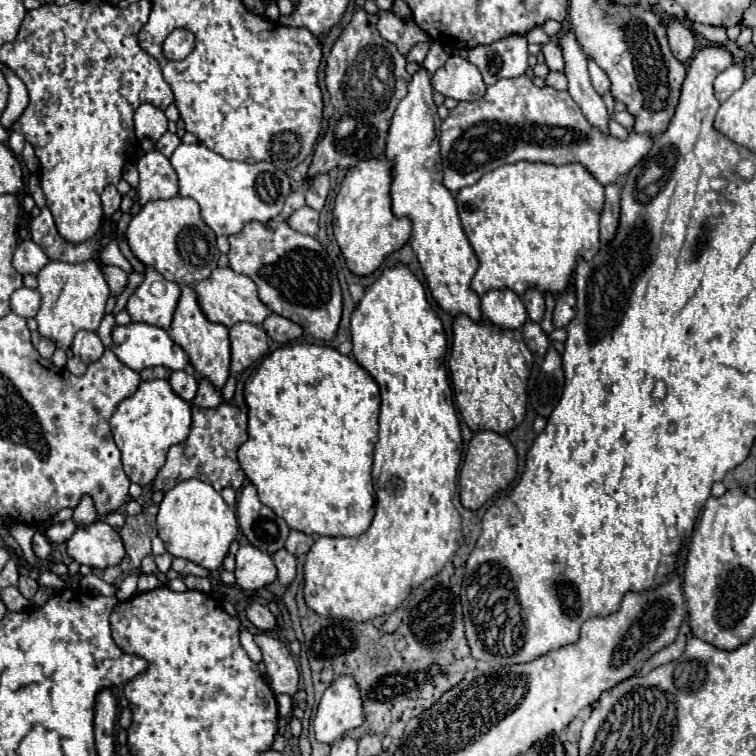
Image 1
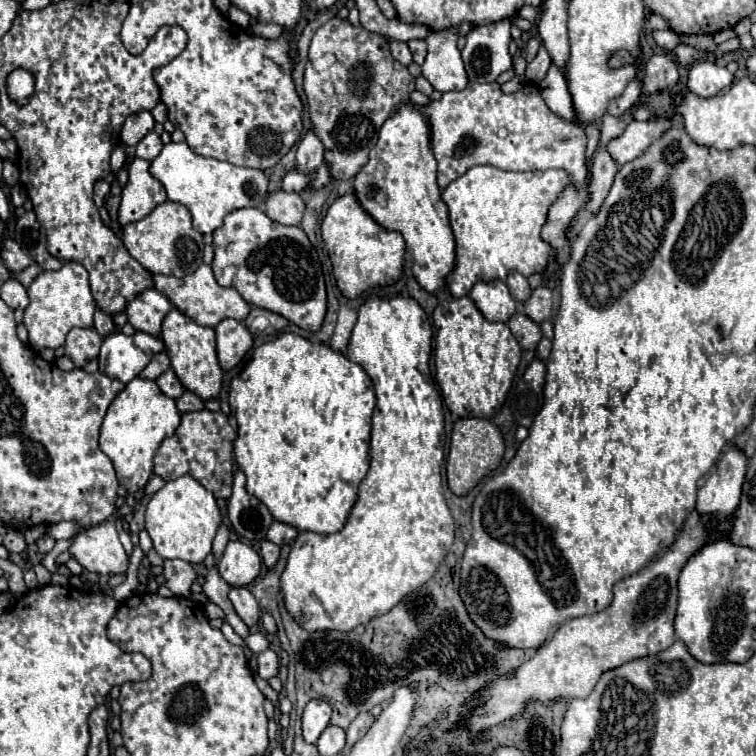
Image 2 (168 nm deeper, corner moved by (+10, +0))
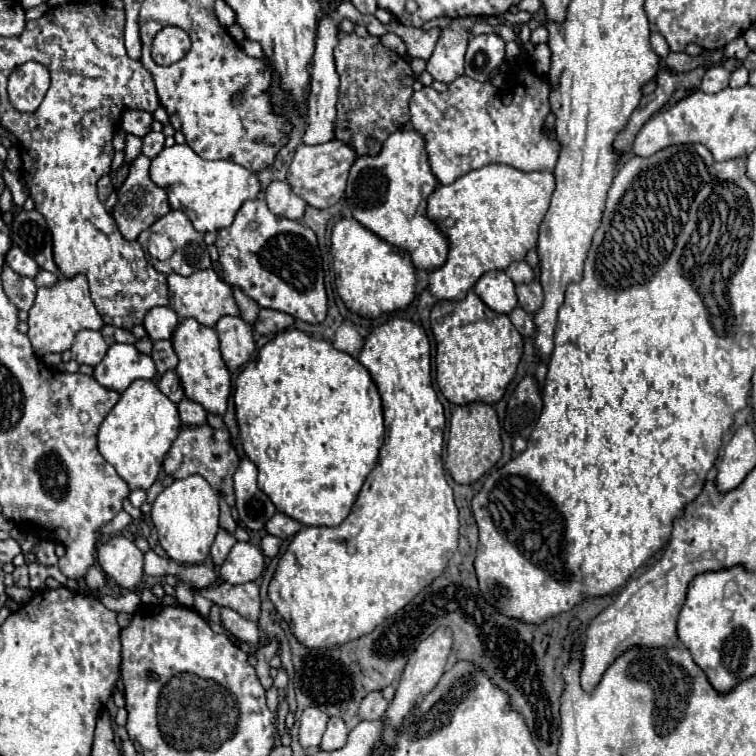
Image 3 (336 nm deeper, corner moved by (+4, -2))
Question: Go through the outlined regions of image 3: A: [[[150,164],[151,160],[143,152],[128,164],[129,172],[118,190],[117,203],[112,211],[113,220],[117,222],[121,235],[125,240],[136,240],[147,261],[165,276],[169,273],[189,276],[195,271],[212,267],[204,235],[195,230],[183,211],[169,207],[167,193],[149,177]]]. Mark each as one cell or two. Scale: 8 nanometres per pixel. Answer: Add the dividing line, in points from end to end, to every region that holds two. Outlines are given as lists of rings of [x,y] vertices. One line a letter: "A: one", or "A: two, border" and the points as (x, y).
A: two, border (172, 210), (157, 218), (137, 239)

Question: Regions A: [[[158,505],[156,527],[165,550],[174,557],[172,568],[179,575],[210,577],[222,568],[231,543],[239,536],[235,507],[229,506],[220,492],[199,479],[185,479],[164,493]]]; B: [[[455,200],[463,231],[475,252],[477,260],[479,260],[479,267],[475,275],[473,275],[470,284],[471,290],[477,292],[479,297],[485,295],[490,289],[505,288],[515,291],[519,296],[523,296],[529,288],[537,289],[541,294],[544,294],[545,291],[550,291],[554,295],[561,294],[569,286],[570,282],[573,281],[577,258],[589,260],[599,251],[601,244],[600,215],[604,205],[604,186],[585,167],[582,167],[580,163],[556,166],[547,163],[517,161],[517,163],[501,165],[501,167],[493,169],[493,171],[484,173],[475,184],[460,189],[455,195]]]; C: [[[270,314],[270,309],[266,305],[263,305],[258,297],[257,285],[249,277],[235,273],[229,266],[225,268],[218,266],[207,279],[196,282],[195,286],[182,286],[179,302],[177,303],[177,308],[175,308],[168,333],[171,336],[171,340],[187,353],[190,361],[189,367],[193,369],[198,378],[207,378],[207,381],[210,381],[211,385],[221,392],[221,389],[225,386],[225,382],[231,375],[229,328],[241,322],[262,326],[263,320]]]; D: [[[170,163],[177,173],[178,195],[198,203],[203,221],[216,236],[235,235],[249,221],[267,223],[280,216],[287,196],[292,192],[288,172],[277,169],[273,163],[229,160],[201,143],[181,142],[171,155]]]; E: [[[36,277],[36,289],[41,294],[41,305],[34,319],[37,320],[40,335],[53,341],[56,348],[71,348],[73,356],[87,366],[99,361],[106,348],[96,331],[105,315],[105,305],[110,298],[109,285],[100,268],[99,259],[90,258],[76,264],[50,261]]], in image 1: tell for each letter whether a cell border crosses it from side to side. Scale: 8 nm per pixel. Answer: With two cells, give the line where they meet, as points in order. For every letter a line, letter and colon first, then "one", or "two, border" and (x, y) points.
A: two, border (174, 558), (186, 558), (196, 562), (206, 568), (211, 574)
B: one
C: two, border (193, 286), (196, 303), (202, 314), (208, 320), (224, 324), (228, 328)
D: one
E: two, border (95, 331), (81, 329), (71, 341), (71, 347)

